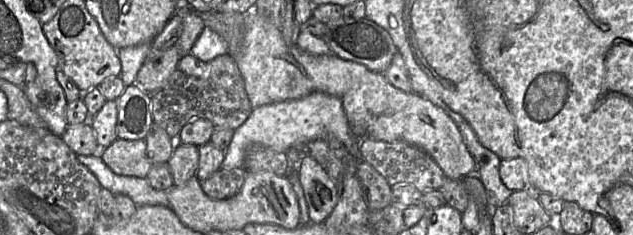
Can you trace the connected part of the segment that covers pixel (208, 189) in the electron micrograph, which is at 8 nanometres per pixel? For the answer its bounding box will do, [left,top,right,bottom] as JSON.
[199,168,246,200]

